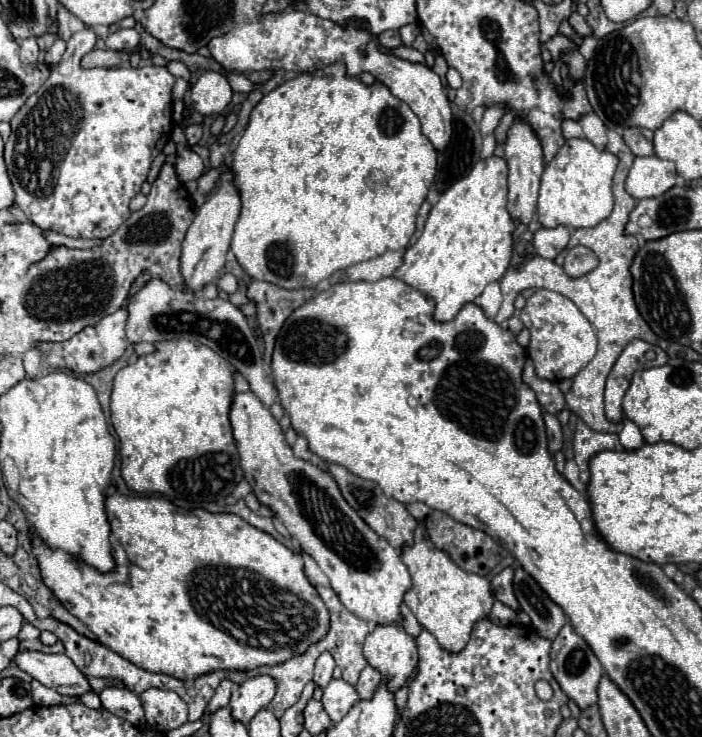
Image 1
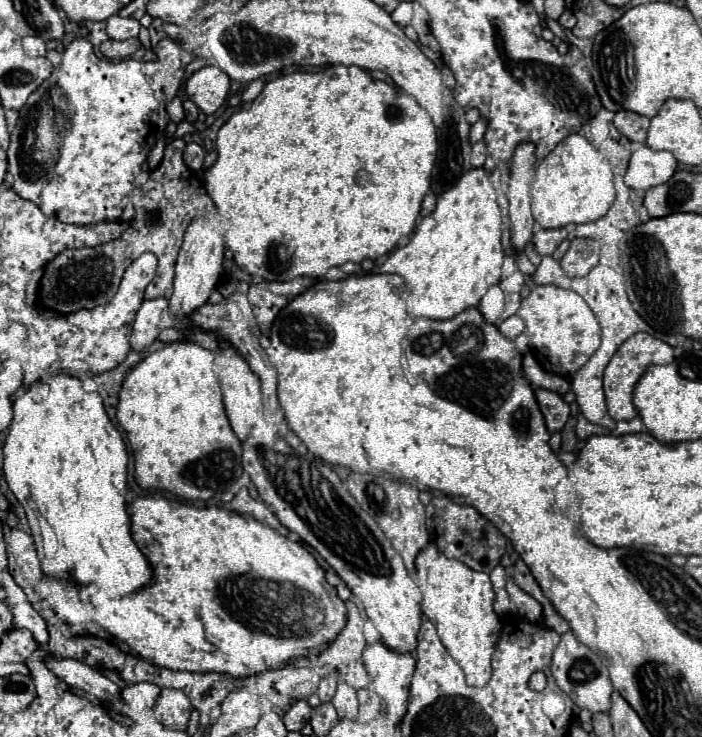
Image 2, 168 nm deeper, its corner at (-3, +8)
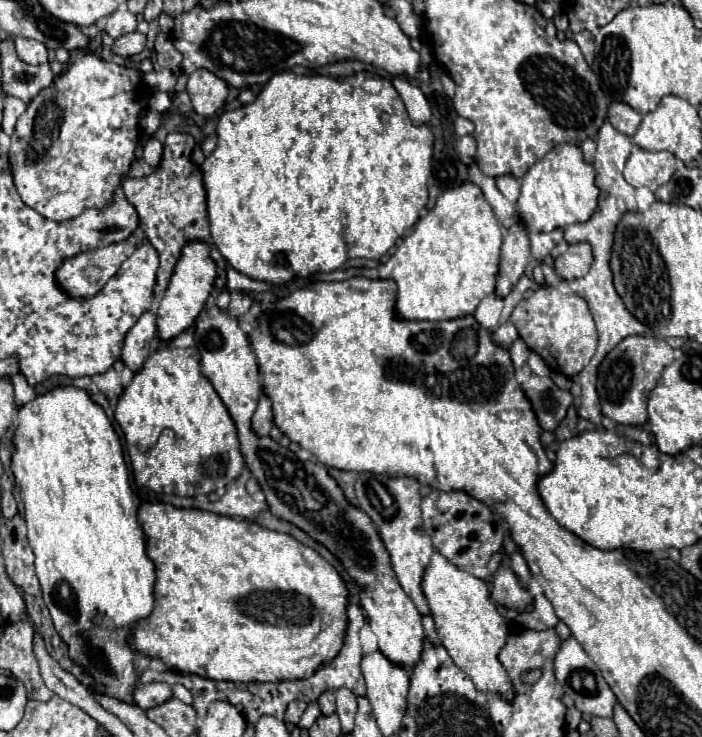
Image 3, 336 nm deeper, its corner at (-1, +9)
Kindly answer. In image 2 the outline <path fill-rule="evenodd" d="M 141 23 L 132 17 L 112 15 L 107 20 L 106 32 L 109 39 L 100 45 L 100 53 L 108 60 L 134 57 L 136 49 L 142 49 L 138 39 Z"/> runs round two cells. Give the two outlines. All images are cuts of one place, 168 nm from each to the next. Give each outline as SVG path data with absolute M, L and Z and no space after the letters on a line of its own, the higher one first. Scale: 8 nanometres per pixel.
M112 15L107 20L106 32L109 39L115 41L125 41L130 38L138 38L141 23L132 17L122 18L119 15Z
M130 38L125 41L108 39L100 45L100 53L108 60L121 60L134 57L136 49L142 49L140 39Z

